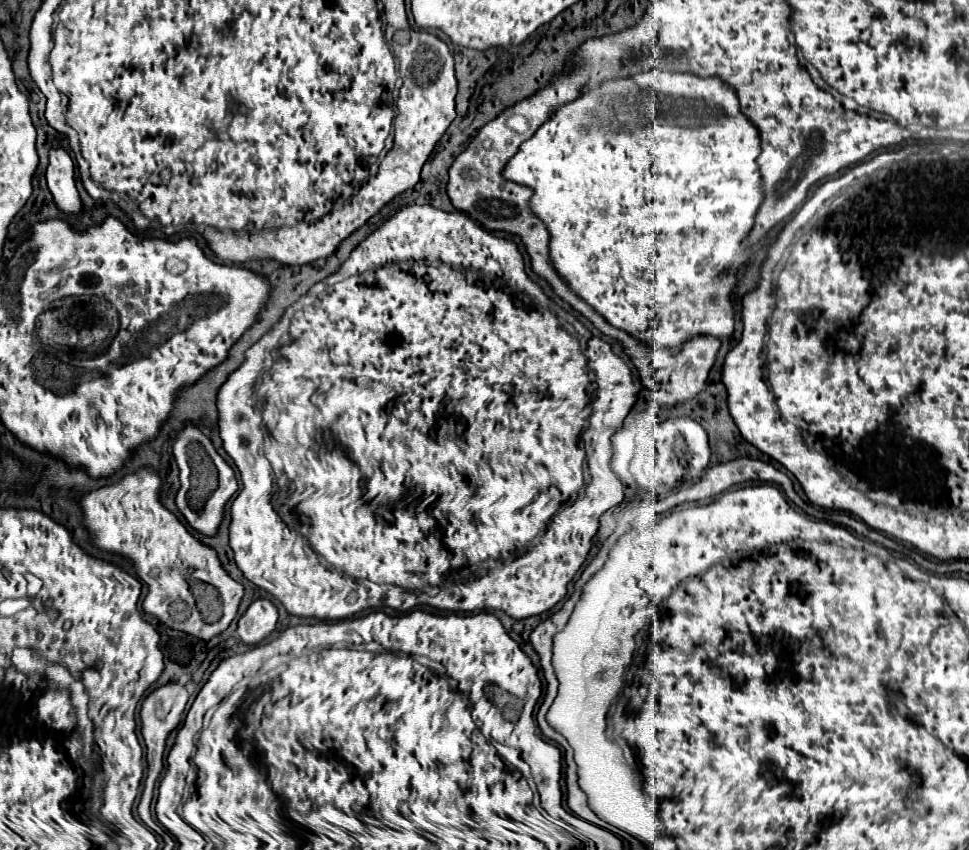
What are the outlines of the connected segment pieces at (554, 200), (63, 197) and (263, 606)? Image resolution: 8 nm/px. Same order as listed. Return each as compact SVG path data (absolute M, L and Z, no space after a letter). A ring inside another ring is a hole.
M653 68L651 72L641 72L627 80L603 82L599 88L579 96L575 102L561 106L561 110L557 110L557 114L549 122L545 122L537 134L521 144L519 152L505 166L503 176L535 190L535 196L531 198L531 208L535 216L539 216L549 228L551 262L555 270L565 280L569 280L569 284L581 298L589 302L609 324L629 332L643 342L649 342L653 348L671 348L671 352L679 352L681 344L691 336L713 334L719 338L729 338L733 332L733 308L729 302L729 294L735 286L737 268L743 266L749 258L749 248L743 248L743 240L751 230L755 212L763 200L761 174L755 162L759 152L761 148L757 130L741 114L735 92L727 88L721 80L699 78L693 74L661 72ZM725 268L731 268L731 274L719 278Z
M53 148L49 152L49 166L47 166L45 178L47 178L47 186L53 194L55 206L67 216L81 216L83 202L75 188L73 162L65 150Z
M255 600L239 618L237 632L245 644L259 644L275 630L277 618L279 614L271 600Z

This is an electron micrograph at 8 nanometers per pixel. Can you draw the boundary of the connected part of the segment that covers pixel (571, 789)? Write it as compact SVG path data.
M573 756L565 758L565 762L567 762L567 804L569 804L569 810L571 810L575 816L579 816L579 818L583 818L583 820L587 820L587 822L593 822L595 826L601 826L601 828L611 830L611 826L609 826L607 822L603 822L601 818L597 818L597 816L589 810L589 806L587 806L587 796L585 796L585 792L583 792L583 790L579 788L579 784L577 784L577 764L575 764Z

